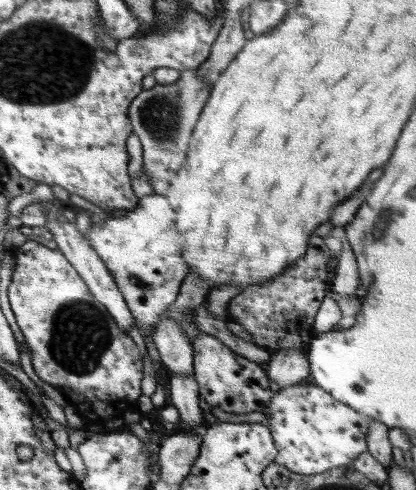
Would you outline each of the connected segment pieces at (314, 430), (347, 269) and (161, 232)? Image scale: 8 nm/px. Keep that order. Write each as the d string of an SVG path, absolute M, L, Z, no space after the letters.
M316 385L282 386L271 400L268 428L279 450L279 462L292 472L320 474L351 464L367 452L368 416L335 400Z
M343 237L340 241L342 251L337 255L338 263L332 290L342 298L354 298L360 282L356 257L354 257L354 252L347 237Z
M151 194L139 199L139 206L129 209L124 215L108 217L100 224L93 224L83 236L94 247L99 259L106 265L108 272L114 278L118 290L122 293L130 312L132 312L135 332L139 339L151 335L157 327L159 316L166 312L166 306L172 304L182 290L182 280L187 278L188 263L183 259L181 236L175 227L175 210L169 205L165 195Z

